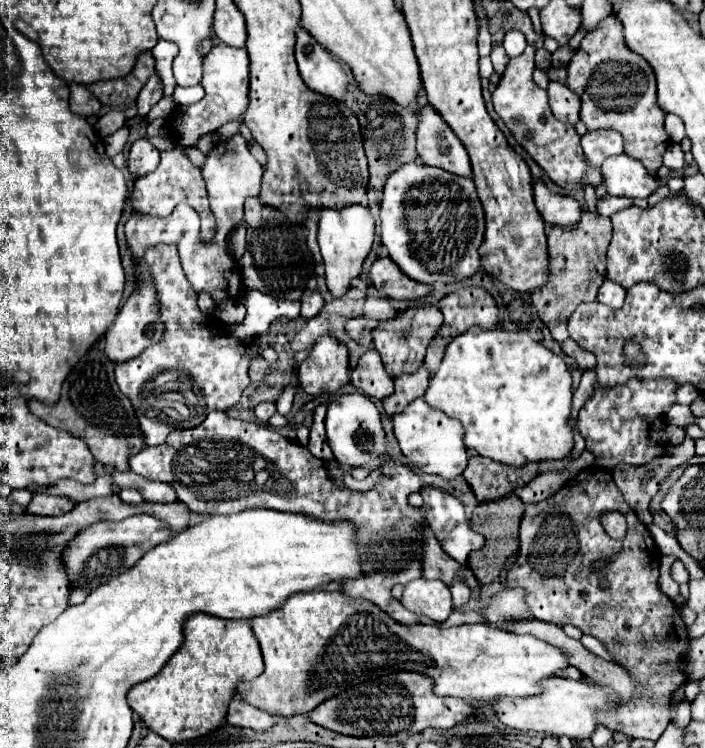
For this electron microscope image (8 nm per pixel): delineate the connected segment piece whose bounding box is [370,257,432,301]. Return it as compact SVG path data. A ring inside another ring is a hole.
M380 257L372 265L370 279L374 281L374 287L390 299L414 301L414 299L428 297L432 293L432 289L428 285L418 283L418 281L410 279L408 275L404 275L400 271L400 267L396 267L396 263L388 257Z

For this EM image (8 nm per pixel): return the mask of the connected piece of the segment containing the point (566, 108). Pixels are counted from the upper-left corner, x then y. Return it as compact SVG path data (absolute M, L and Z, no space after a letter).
M550 81L548 85L548 105L558 121L576 125L580 121L580 99L566 85Z

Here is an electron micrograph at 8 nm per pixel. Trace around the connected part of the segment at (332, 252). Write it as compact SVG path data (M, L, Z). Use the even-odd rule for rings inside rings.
M350 205L342 211L336 209L320 209L318 221L318 243L324 257L326 267L326 285L334 297L342 297L348 289L352 279L360 277L362 265L372 251L374 243L374 219L364 205Z

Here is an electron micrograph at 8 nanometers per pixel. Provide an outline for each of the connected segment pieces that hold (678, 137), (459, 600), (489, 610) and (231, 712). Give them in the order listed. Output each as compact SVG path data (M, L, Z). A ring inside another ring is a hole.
M666 115L666 123L664 125L666 125L666 133L668 133L668 137L672 141L680 143L686 137L686 133L684 133L684 121L678 115Z
M460 579L454 581L450 591L452 591L452 599L454 599L454 609L462 609L470 601L470 597L472 597L472 591Z
M502 589L496 597L490 599L490 605L482 609L488 621L496 627L502 627L512 621L532 619L528 615L528 607L524 607L524 591L520 589Z
M234 699L228 707L228 717L226 723L242 729L252 729L252 731L268 731L270 727L276 725L276 715L270 715L268 711L262 711L244 699Z

